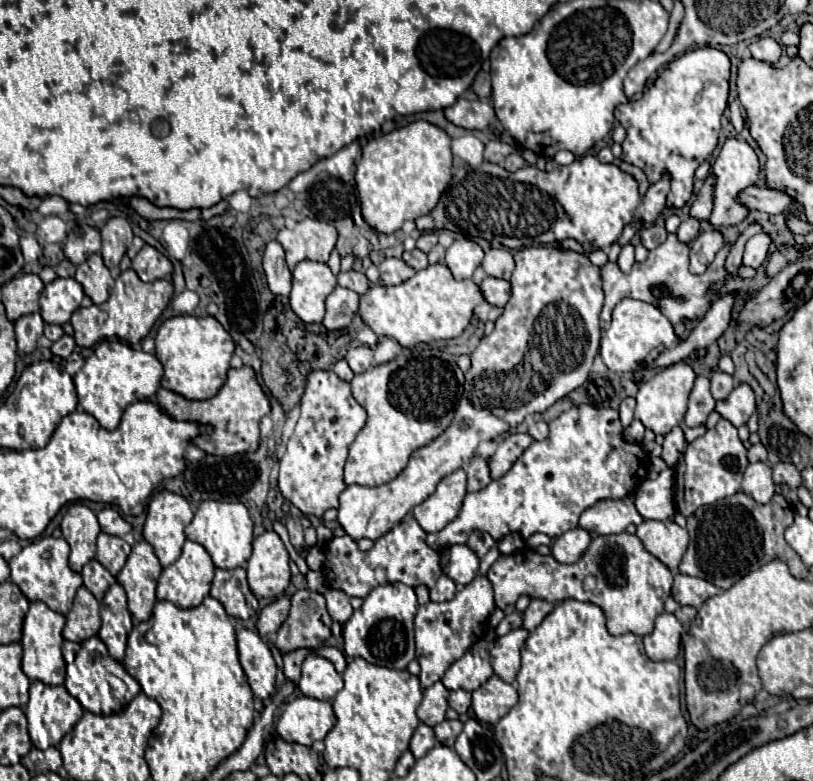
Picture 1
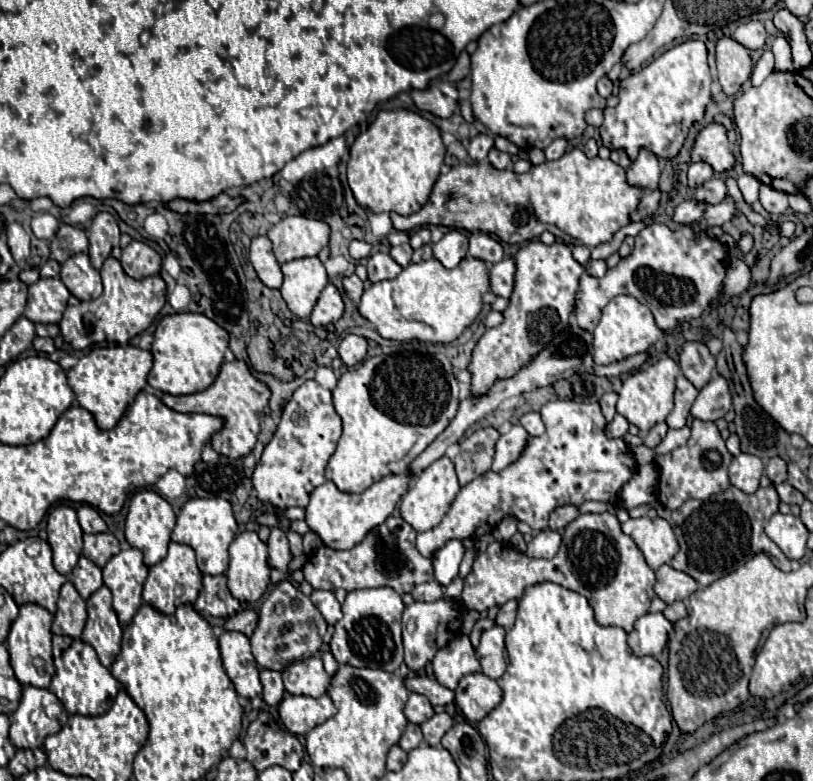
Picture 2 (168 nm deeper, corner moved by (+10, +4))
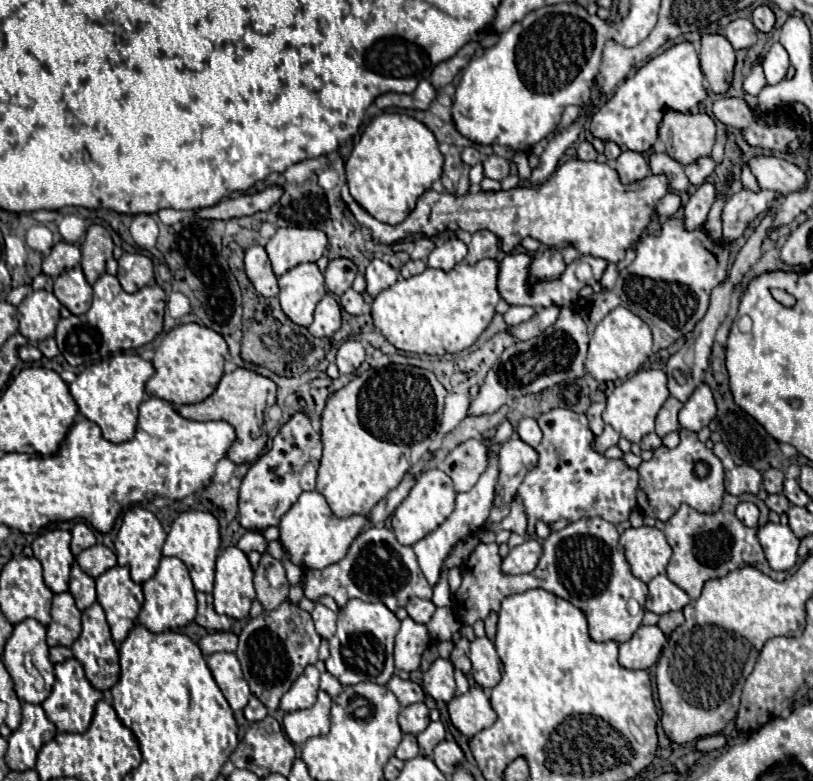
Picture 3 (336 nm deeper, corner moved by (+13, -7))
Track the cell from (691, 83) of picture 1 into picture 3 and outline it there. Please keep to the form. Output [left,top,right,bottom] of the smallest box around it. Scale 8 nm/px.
[590,42,706,152]

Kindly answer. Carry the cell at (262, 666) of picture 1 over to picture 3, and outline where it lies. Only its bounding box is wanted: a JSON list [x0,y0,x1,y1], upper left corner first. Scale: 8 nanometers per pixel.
[206,652,250,710]

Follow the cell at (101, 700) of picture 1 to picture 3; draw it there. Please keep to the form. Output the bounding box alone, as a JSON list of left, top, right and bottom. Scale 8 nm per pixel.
[42,658,102,732]

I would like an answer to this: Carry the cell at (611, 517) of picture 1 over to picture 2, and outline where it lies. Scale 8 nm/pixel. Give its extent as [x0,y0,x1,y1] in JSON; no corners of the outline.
[549,505,579,531]

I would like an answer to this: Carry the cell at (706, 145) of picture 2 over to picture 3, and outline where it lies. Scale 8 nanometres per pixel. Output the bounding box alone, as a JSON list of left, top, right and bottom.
[658,110,716,164]

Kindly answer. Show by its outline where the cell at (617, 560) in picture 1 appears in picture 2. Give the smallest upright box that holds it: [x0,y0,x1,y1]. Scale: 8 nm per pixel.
[461,513,655,633]

